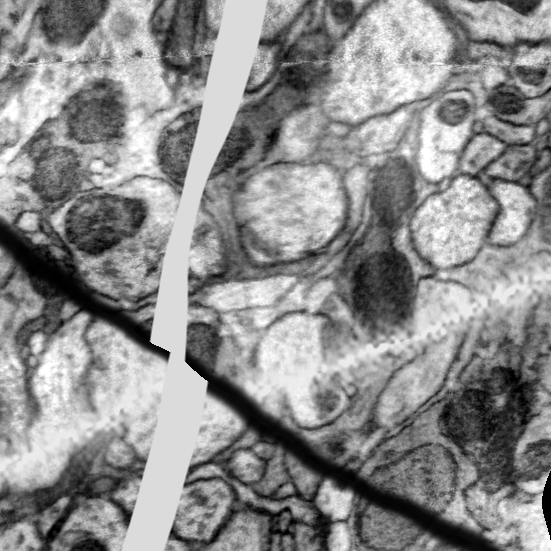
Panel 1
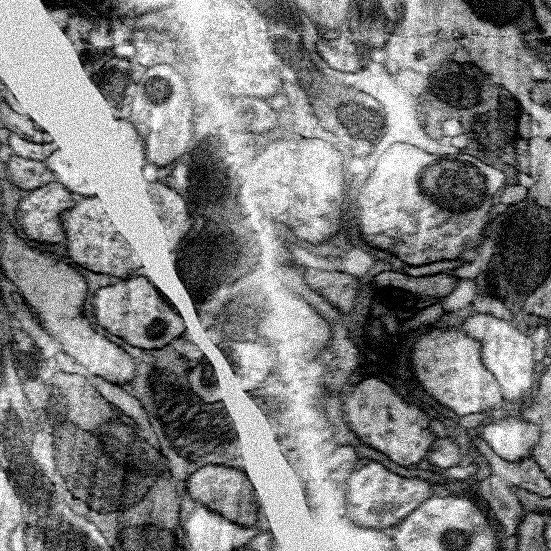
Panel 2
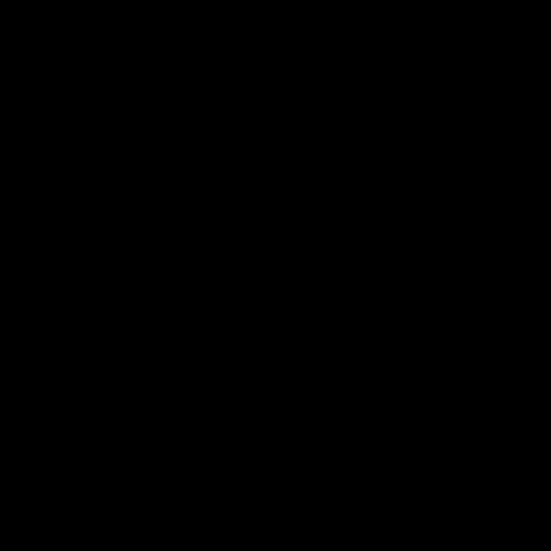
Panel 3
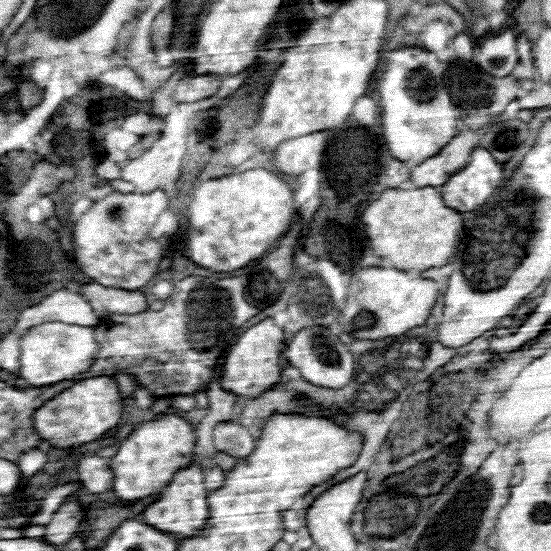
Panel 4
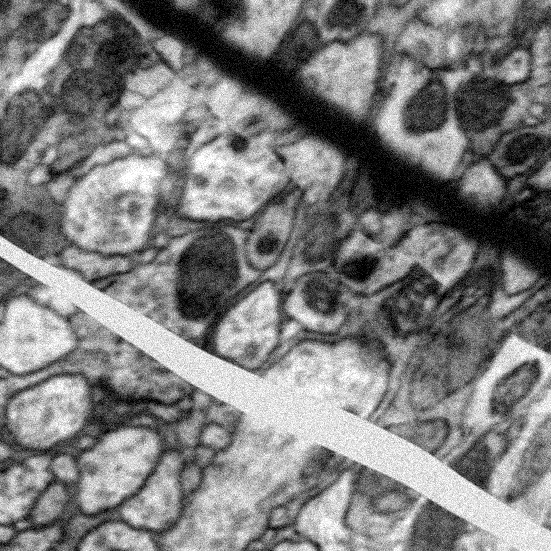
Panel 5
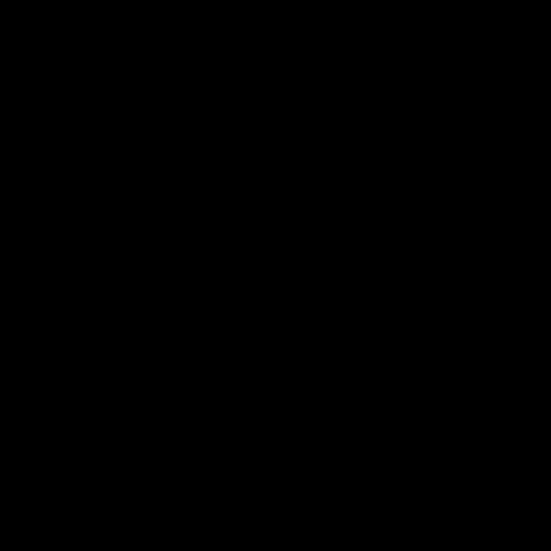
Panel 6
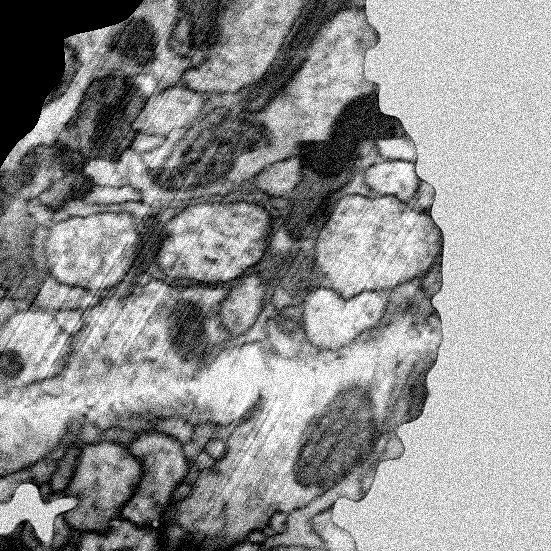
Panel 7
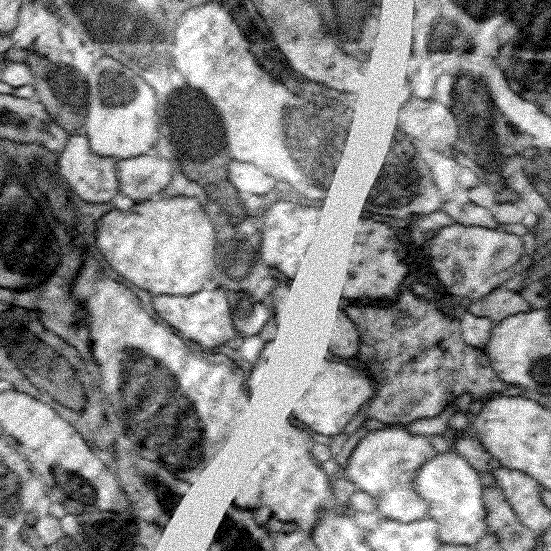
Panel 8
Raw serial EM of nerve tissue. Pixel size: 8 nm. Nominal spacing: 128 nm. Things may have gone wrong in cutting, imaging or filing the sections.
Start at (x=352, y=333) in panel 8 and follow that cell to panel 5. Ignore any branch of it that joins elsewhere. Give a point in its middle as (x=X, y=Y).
(x=263, y=244)

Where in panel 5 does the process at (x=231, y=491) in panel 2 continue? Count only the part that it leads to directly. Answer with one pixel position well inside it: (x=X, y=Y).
(x=321, y=520)

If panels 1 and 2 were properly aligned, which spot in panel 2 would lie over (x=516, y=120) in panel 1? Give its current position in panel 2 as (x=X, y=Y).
(x=37, y=135)

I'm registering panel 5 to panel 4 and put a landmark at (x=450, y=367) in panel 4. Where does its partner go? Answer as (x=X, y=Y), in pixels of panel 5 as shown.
(x=461, y=309)

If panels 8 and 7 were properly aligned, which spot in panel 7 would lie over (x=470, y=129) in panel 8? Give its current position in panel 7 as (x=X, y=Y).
(x=115, y=123)

